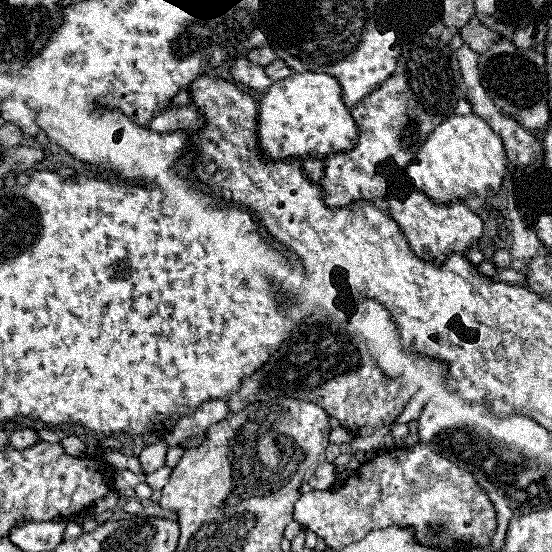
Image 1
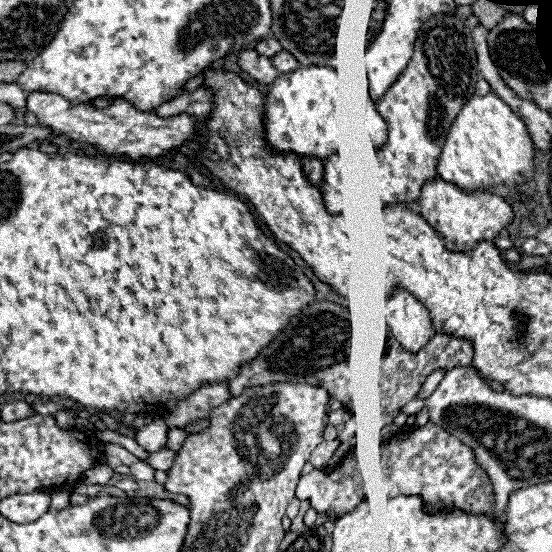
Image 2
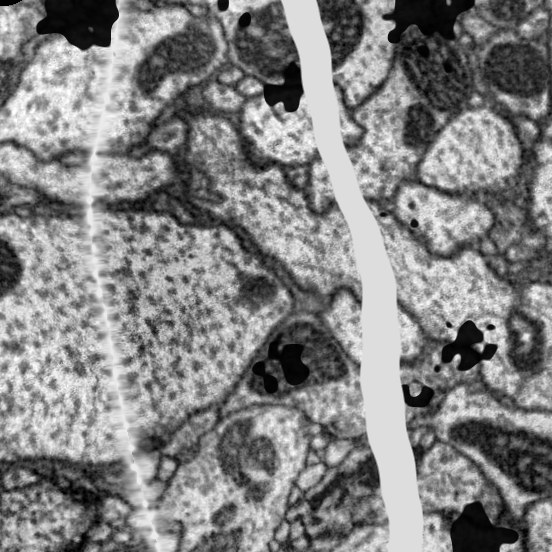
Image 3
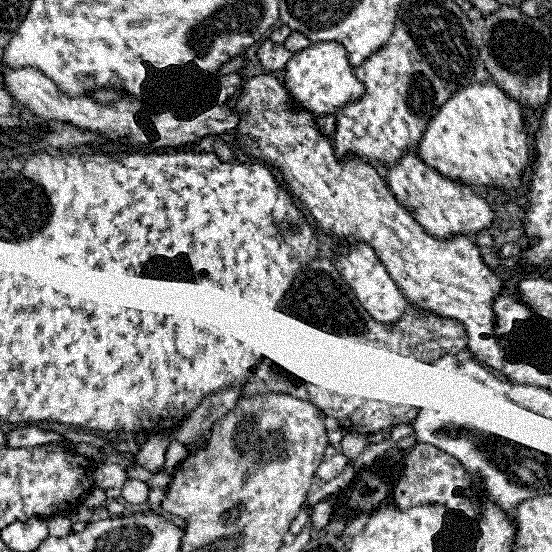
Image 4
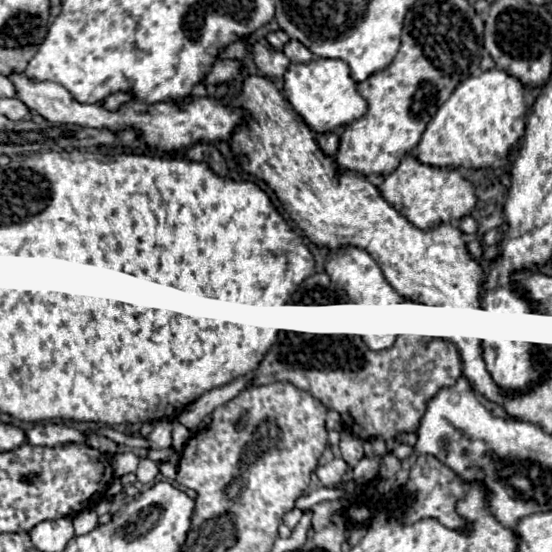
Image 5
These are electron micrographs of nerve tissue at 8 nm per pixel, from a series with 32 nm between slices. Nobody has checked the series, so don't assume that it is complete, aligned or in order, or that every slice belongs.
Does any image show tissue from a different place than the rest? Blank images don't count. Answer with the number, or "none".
none

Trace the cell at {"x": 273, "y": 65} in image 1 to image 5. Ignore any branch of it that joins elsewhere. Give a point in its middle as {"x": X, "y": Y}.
{"x": 297, "y": 52}

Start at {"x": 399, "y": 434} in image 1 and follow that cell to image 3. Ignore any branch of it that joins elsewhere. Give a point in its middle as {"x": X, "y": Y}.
{"x": 531, "y": 457}

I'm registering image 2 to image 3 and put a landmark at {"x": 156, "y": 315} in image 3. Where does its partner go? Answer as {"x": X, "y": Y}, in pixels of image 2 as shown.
{"x": 161, "y": 273}

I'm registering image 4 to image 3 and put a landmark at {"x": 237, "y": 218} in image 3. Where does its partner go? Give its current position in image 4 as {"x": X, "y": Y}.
{"x": 270, "y": 160}

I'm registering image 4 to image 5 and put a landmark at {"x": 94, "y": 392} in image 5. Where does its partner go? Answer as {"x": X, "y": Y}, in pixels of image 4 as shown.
{"x": 88, "y": 396}

